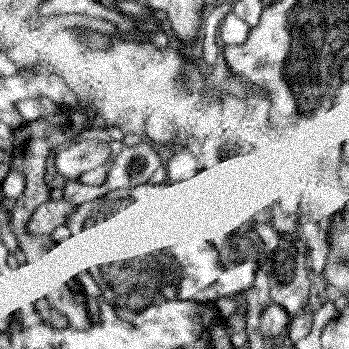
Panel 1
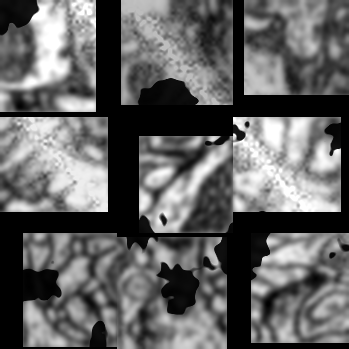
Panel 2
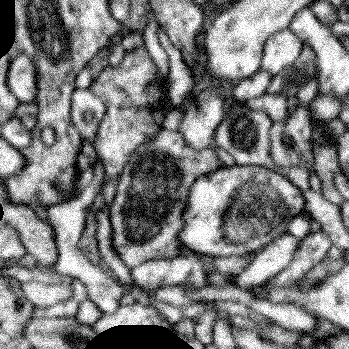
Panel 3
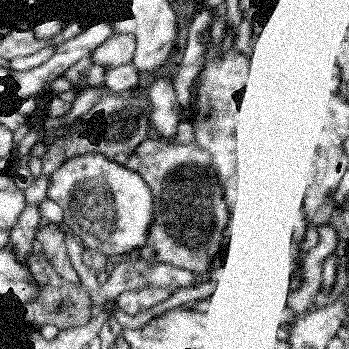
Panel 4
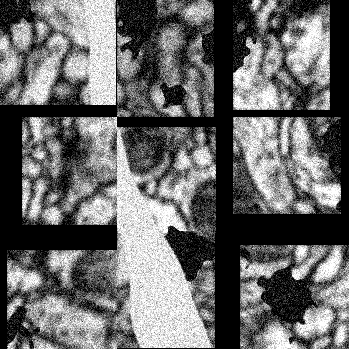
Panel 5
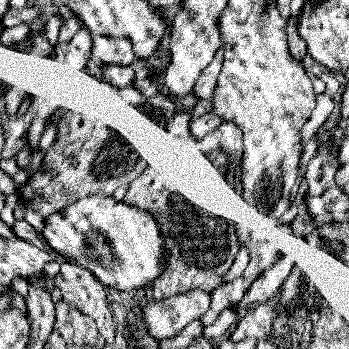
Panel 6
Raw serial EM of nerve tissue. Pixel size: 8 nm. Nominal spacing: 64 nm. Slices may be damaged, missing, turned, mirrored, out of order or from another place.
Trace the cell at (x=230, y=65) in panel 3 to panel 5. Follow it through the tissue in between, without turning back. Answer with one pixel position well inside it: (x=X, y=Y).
(x=75, y=5)

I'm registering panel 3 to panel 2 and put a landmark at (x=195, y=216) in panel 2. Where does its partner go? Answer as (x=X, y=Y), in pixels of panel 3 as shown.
(x=61, y=25)

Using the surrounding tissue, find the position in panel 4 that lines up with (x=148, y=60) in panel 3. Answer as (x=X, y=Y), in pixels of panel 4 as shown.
(x=225, y=74)

